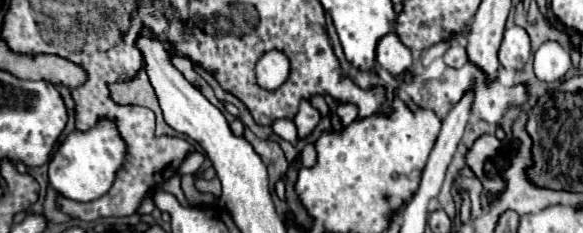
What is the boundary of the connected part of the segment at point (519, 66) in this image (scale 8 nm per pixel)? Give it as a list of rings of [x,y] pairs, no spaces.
[[[513,26],[505,30],[501,50],[499,50],[499,62],[505,70],[523,70],[525,62],[531,56],[531,44],[529,36],[523,28]]]

